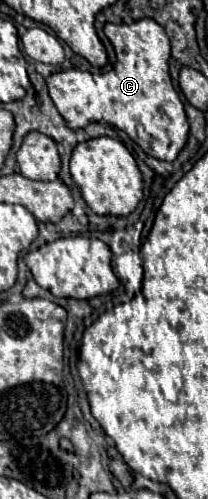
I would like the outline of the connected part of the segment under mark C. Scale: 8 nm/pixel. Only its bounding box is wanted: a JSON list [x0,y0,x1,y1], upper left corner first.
[47,19,189,161]

